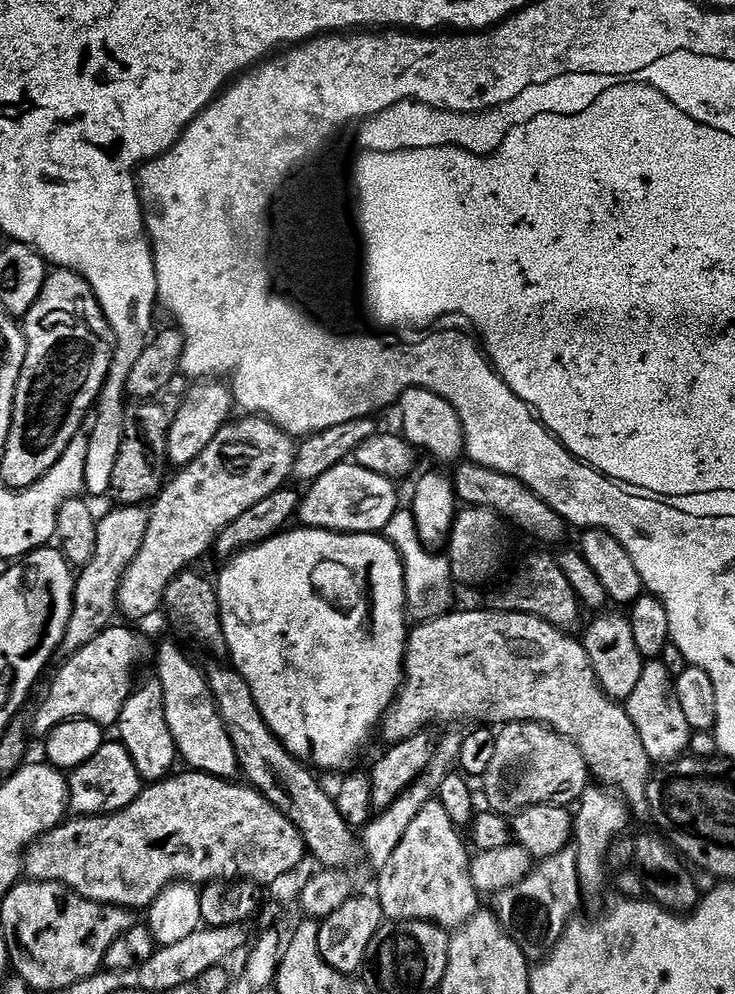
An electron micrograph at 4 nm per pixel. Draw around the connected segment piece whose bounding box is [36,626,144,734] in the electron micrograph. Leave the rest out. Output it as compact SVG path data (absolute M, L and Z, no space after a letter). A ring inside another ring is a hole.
M110 626L102 634L94 637L84 648L79 648L77 652L67 657L68 661L61 666L60 673L53 678L52 685L49 686L48 693L45 694L44 701L36 712L36 728L41 734L53 732L64 720L92 720L101 726L115 725L119 721L122 706L134 687L132 671L144 656L144 640L138 633L131 632L128 628L116 627Z

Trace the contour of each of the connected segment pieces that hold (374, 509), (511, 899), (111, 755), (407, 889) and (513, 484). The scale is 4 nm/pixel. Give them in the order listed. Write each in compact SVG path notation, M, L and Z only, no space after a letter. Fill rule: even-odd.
M345 462L326 470L311 481L308 493L304 492L299 505L298 520L306 528L324 528L327 532L355 534L383 533L390 518L398 515L396 488L393 477L366 470L355 462Z
M569 846L558 854L539 861L525 880L518 882L518 886L499 893L495 900L496 917L506 934L510 934L518 950L522 950L529 962L544 960L552 954L565 928L577 915L576 907L582 901L575 847Z
M106 742L94 758L75 768L68 776L68 806L80 818L119 812L133 804L141 791L142 781L134 766L134 758L130 758L126 746L119 742Z
M439 799L429 800L426 806L422 806L422 810L418 810L418 818L410 822L398 850L390 854L390 858L378 872L378 899L384 911L385 921L426 920L430 924L439 924L445 930L458 930L471 916L481 911L482 896L476 891L468 869L470 848L465 837L463 840L460 836L463 836L461 829L457 828L454 822L450 822L450 814L446 814L446 806L442 806Z
M460 462L455 465L456 472L451 473L452 485L457 501L464 506L483 506L500 513L509 525L521 528L528 536L541 540L544 544L559 545L564 536L566 522L534 490L530 490L521 480L510 474L488 468L485 464ZM512 523L512 524L511 524Z

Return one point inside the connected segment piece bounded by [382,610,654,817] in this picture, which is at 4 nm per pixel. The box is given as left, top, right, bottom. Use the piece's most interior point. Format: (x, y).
(507, 667)

